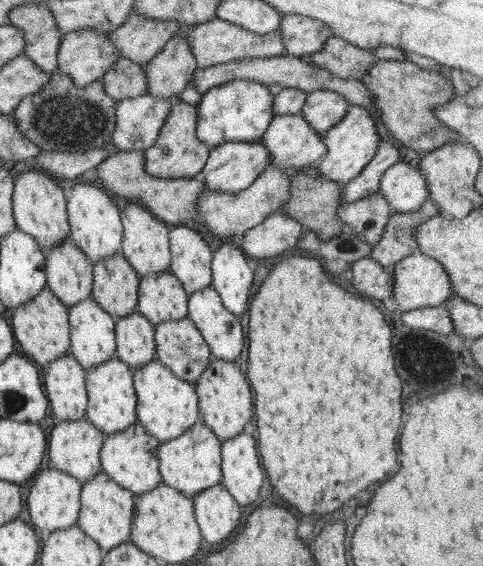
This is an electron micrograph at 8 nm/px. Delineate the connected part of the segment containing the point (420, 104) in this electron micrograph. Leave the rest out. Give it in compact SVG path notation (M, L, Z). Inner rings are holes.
M381 60L375 62L366 73L363 83L370 89L375 98L377 118L394 136L395 141L419 153L432 152L447 142L460 141L459 134L447 127L436 115L435 108L453 99L454 86L452 73L441 75L434 71L421 69L408 60Z

